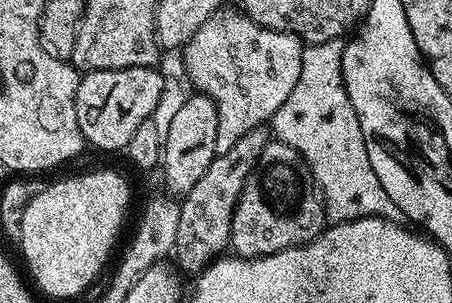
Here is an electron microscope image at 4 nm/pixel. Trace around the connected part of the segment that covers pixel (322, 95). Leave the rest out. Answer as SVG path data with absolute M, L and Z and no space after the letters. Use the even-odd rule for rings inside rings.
M339 39L305 46L298 85L294 85L290 97L282 101L282 109L274 113L270 131L279 142L290 145L301 160L304 158L307 174L324 200L324 214L332 223L371 215L399 220L400 210L390 201L386 189L382 189L382 181L374 177L370 157L366 157L366 141L342 77L343 52L344 43Z

